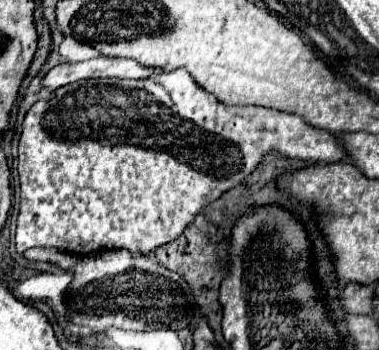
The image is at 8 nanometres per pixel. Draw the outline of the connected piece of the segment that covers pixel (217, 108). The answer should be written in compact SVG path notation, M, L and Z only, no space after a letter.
M178 68L174 72L160 72L154 78L146 80L116 80L116 78L92 78L92 80L80 80L68 86L62 86L60 90L54 90L46 94L48 98L38 100L24 118L24 130L20 136L18 146L18 176L20 176L20 212L18 212L18 226L16 226L16 250L24 254L28 248L34 246L54 246L70 254L98 254L102 250L118 250L126 248L134 254L148 254L158 246L164 246L166 242L178 238L182 230L196 218L196 214L208 204L218 200L226 190L240 184L246 176L254 172L258 162L264 154L270 150L278 150L288 158L302 158L302 160L322 160L322 162L340 162L348 154L338 144L336 136L326 130L316 130L308 122L304 122L300 116L284 114L270 108L260 106L226 106L218 102L212 94L202 90L192 76Z

